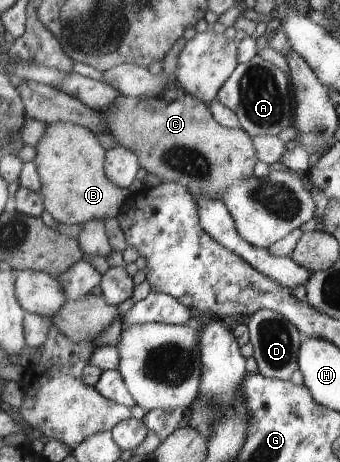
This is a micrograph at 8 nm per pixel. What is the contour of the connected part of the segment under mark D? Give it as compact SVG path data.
M260 309L248 322L251 334L251 344L254 348L253 357L258 366L258 372L264 376L290 381L292 375L299 370L299 348L304 336L283 314Z

